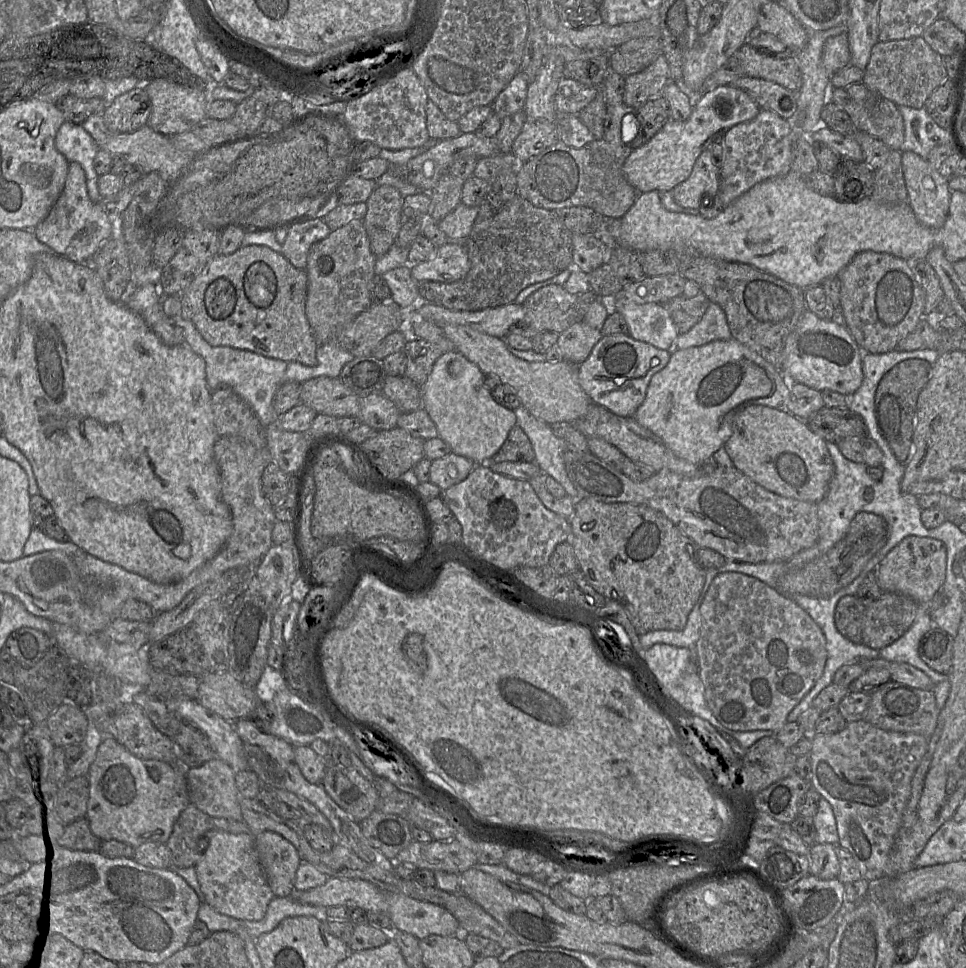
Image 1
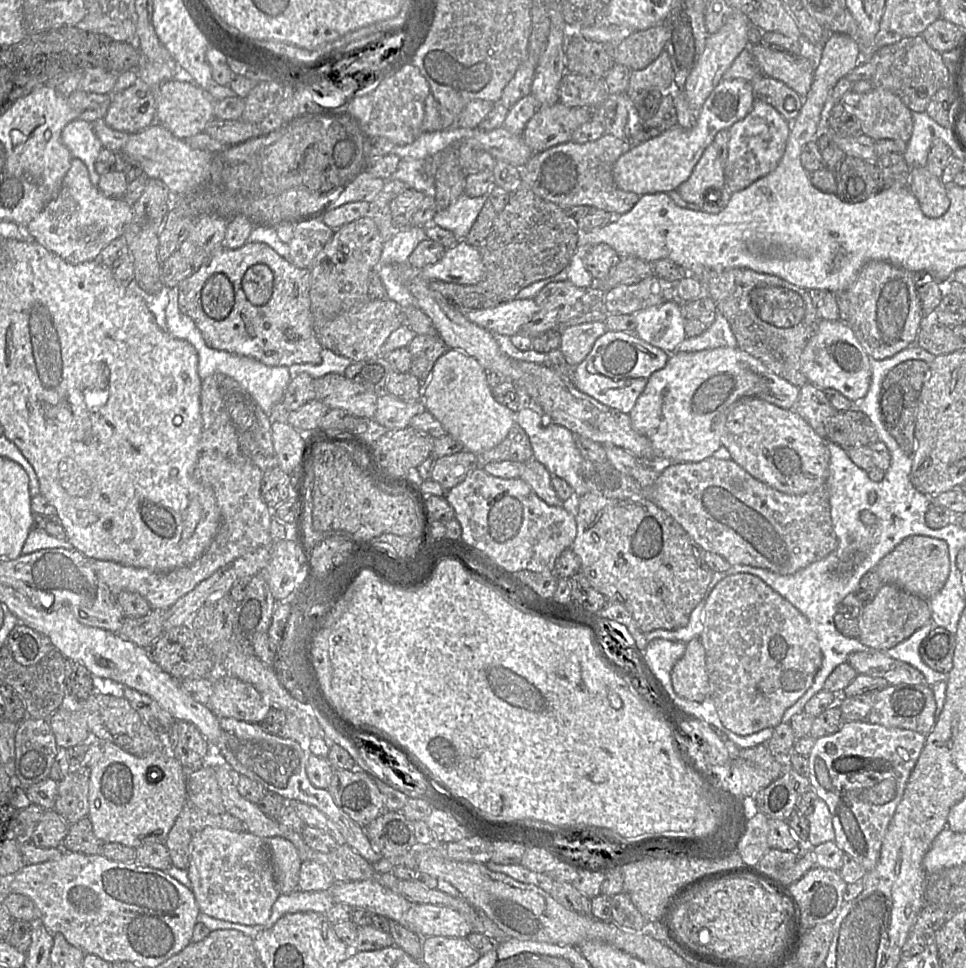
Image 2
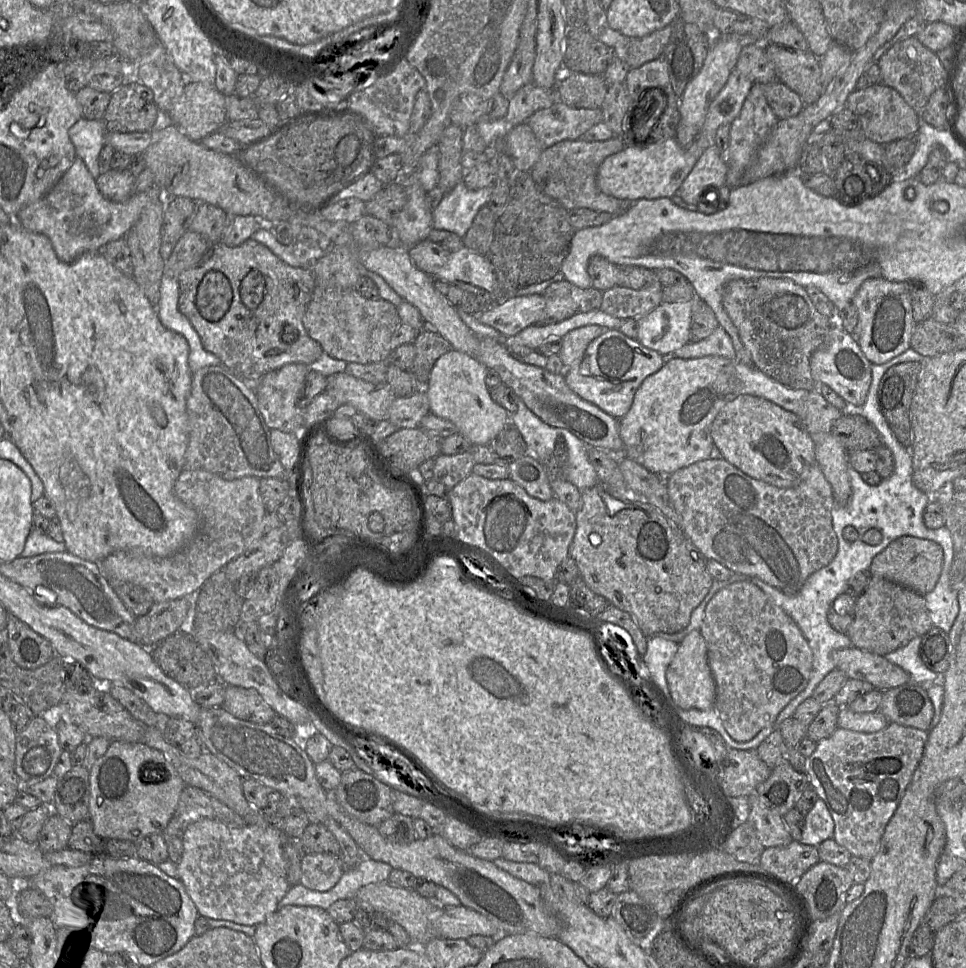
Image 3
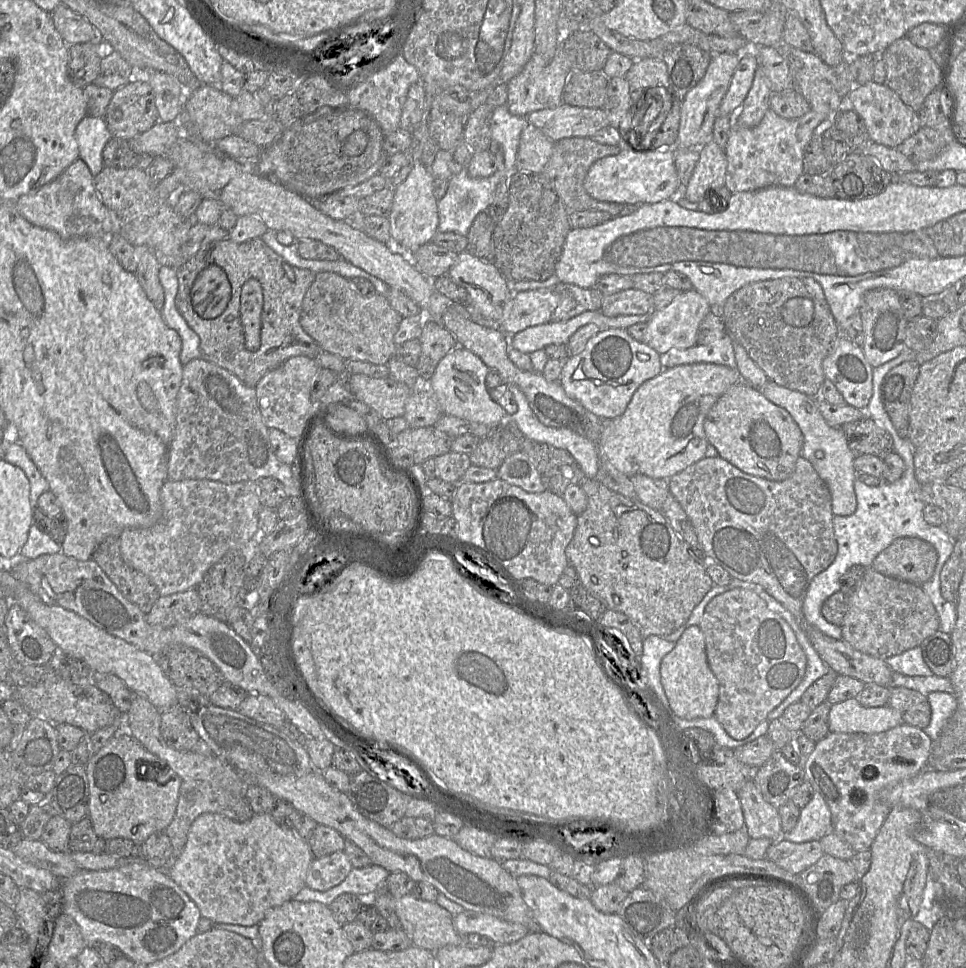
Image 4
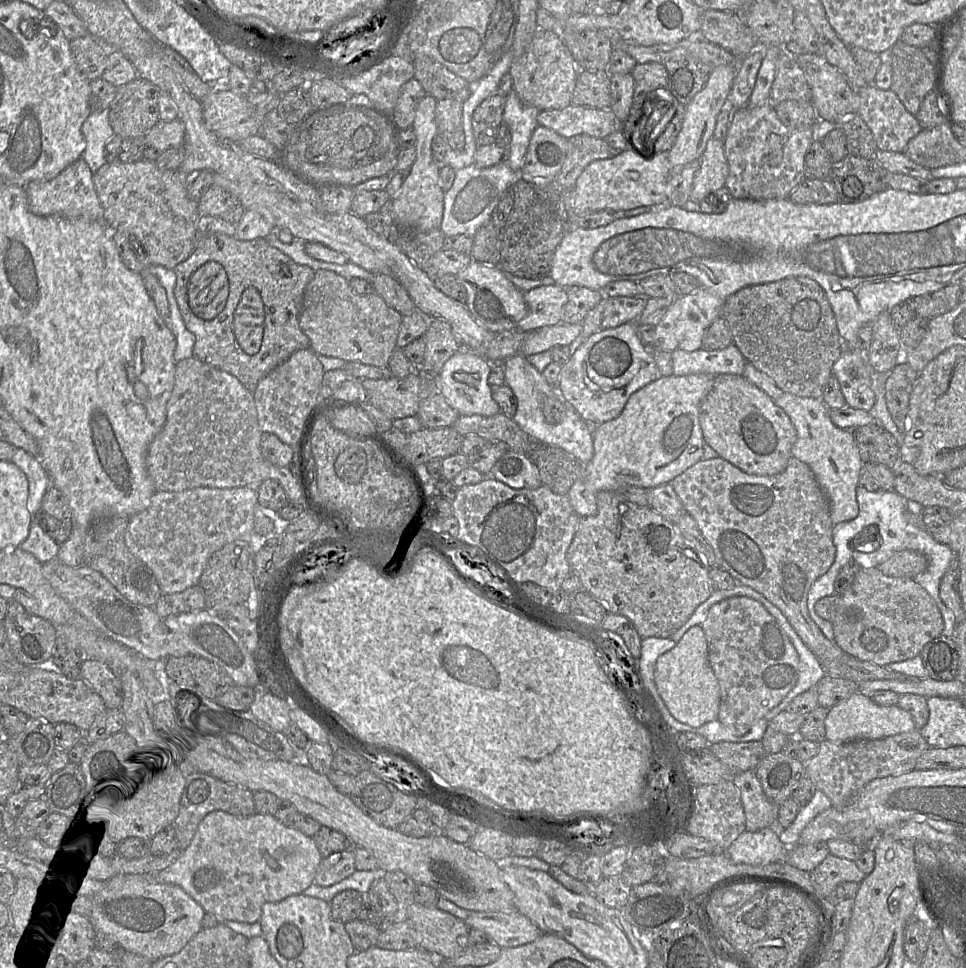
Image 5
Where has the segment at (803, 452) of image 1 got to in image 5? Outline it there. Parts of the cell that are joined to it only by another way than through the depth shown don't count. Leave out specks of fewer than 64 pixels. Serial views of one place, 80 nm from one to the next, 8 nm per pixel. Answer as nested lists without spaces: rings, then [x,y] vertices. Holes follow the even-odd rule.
[[[721,374],[714,377],[713,386],[699,405],[699,424],[703,434],[704,443],[710,446],[718,457],[727,460],[732,465],[738,467],[743,472],[760,476],[772,476],[781,473],[791,457],[791,447],[796,438],[796,430],[787,414],[778,407],[773,400],[756,385],[747,380],[744,376]]]

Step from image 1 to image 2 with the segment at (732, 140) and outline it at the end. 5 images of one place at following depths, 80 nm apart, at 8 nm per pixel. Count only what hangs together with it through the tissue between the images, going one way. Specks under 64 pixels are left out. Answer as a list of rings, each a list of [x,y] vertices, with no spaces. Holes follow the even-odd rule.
[[[755,98],[751,111],[729,129],[728,156],[725,162],[725,188],[730,194],[740,191],[774,170],[782,159],[790,122],[768,103]]]

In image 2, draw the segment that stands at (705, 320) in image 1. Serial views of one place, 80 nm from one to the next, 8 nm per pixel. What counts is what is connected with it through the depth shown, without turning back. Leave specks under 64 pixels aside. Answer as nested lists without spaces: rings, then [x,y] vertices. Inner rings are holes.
[[[718,312],[713,323],[700,335],[686,337],[676,352],[695,352],[719,347],[737,348],[737,341],[725,317]]]

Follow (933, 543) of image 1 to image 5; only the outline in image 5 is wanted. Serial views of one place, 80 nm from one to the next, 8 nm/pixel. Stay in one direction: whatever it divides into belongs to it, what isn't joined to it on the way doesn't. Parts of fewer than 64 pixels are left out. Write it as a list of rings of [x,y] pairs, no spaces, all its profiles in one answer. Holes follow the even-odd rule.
[[[902,550],[896,552],[887,561],[876,568],[883,574],[891,577],[906,577],[914,579],[928,567],[927,557],[914,550]]]

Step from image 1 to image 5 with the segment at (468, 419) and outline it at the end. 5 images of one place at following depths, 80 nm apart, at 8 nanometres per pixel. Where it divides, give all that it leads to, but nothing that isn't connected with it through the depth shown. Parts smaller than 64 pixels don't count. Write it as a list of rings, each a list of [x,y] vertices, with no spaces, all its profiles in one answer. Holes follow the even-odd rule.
[[[462,348],[445,362],[436,376],[436,391],[441,393],[447,403],[461,416],[494,416],[501,413],[501,409],[492,399],[492,388],[487,381],[491,368],[491,362],[471,350]]]

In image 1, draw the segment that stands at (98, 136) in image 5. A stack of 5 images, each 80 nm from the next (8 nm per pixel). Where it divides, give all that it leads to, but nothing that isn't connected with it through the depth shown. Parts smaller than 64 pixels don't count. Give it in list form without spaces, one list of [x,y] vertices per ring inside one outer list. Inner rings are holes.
[[[65,121],[55,137],[56,149],[68,160],[79,163],[86,175],[89,198],[92,202],[101,203],[98,189],[98,178],[94,169],[94,158],[100,147],[82,124]]]

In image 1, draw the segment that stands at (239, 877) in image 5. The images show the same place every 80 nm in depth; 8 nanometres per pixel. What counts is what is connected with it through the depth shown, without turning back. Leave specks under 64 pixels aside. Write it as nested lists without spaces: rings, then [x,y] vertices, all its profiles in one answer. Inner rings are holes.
[[[222,830],[206,833],[209,844],[195,865],[203,894],[203,902],[216,912],[240,921],[259,921],[264,918],[271,900],[275,897],[257,856],[254,836],[250,833],[233,834]]]

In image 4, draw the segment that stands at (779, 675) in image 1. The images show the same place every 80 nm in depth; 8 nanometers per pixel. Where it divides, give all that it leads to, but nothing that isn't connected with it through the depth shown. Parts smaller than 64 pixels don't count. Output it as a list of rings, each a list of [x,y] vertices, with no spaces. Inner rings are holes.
[[[734,588],[714,597],[698,626],[705,637],[709,666],[719,683],[714,716],[733,739],[745,739],[802,681],[807,666],[805,653],[789,624],[748,589]]]

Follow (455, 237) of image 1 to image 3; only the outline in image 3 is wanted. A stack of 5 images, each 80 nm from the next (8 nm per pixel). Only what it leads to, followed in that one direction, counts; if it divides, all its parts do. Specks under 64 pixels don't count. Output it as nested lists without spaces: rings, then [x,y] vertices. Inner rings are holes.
[[[463,181],[446,193],[433,210],[433,228],[453,232],[463,238],[478,211],[488,204],[492,186],[469,189]]]

